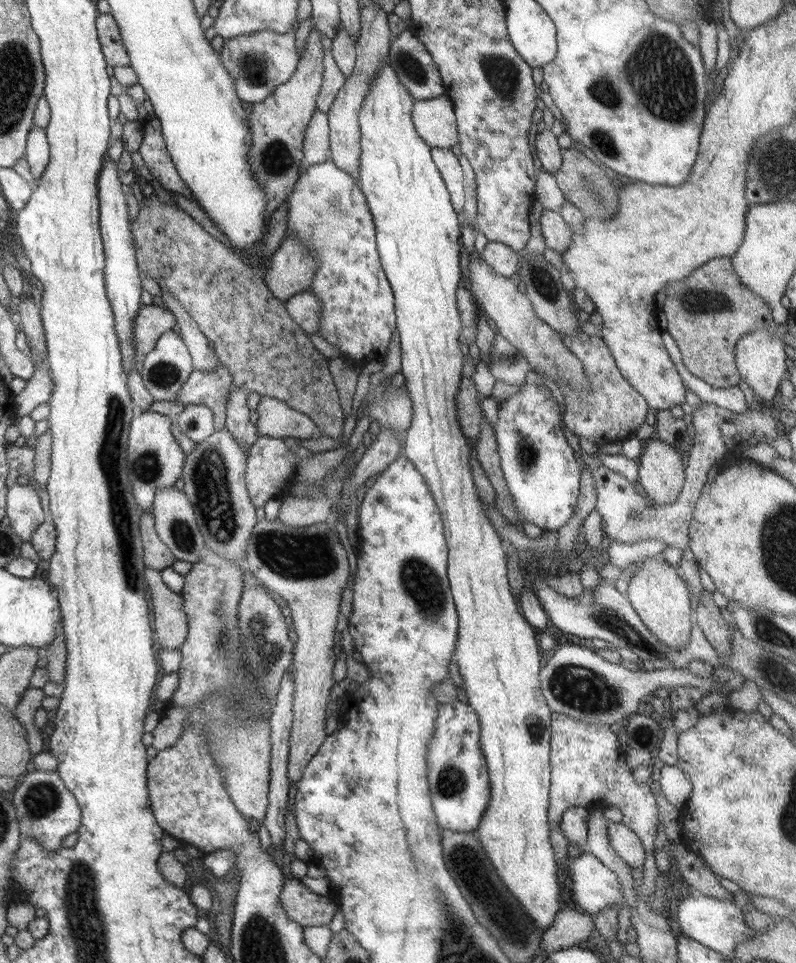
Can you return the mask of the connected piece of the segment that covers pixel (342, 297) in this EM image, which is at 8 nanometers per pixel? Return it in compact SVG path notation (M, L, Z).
M330 160L310 165L296 181L288 202L287 236L296 235L319 264L310 288L310 292L323 304L318 334L333 344L342 353L342 358L350 358L360 364L384 360L390 340L397 331L395 296L381 265L373 216L356 179Z

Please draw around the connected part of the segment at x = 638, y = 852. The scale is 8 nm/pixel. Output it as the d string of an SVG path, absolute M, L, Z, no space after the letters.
M609 822L608 825L608 840L614 848L614 851L631 869L636 867L642 868L646 863L647 852L642 846L642 840L636 833L628 828L623 822Z

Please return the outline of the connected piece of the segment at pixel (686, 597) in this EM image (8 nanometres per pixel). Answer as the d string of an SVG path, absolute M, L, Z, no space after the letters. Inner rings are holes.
M662 555L636 562L637 570L630 579L626 594L630 604L652 635L674 649L684 649L690 642L694 613L690 610L690 593L685 580L678 576L674 566L668 564Z

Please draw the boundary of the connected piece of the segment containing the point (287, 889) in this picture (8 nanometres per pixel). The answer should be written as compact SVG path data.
M298 879L285 882L281 888L280 905L290 921L305 926L330 925L337 912L331 895L319 895Z

